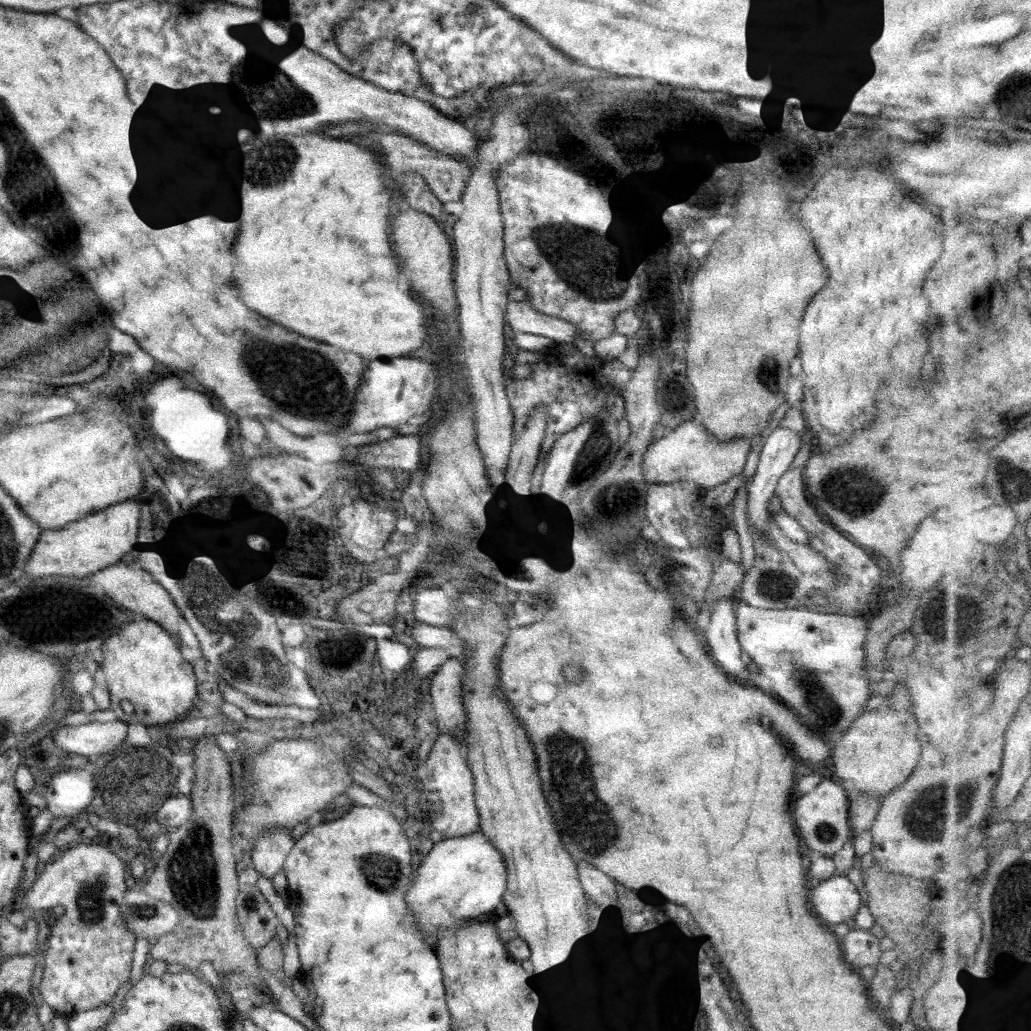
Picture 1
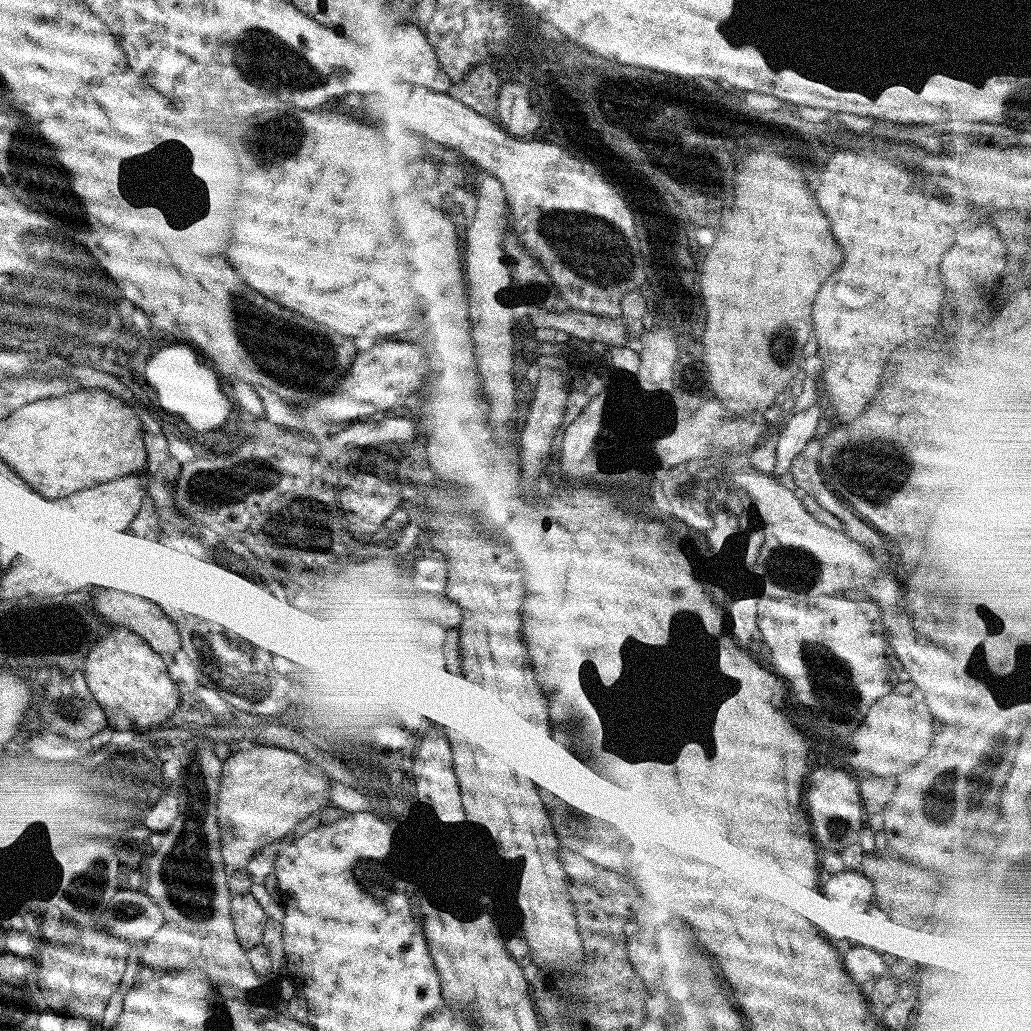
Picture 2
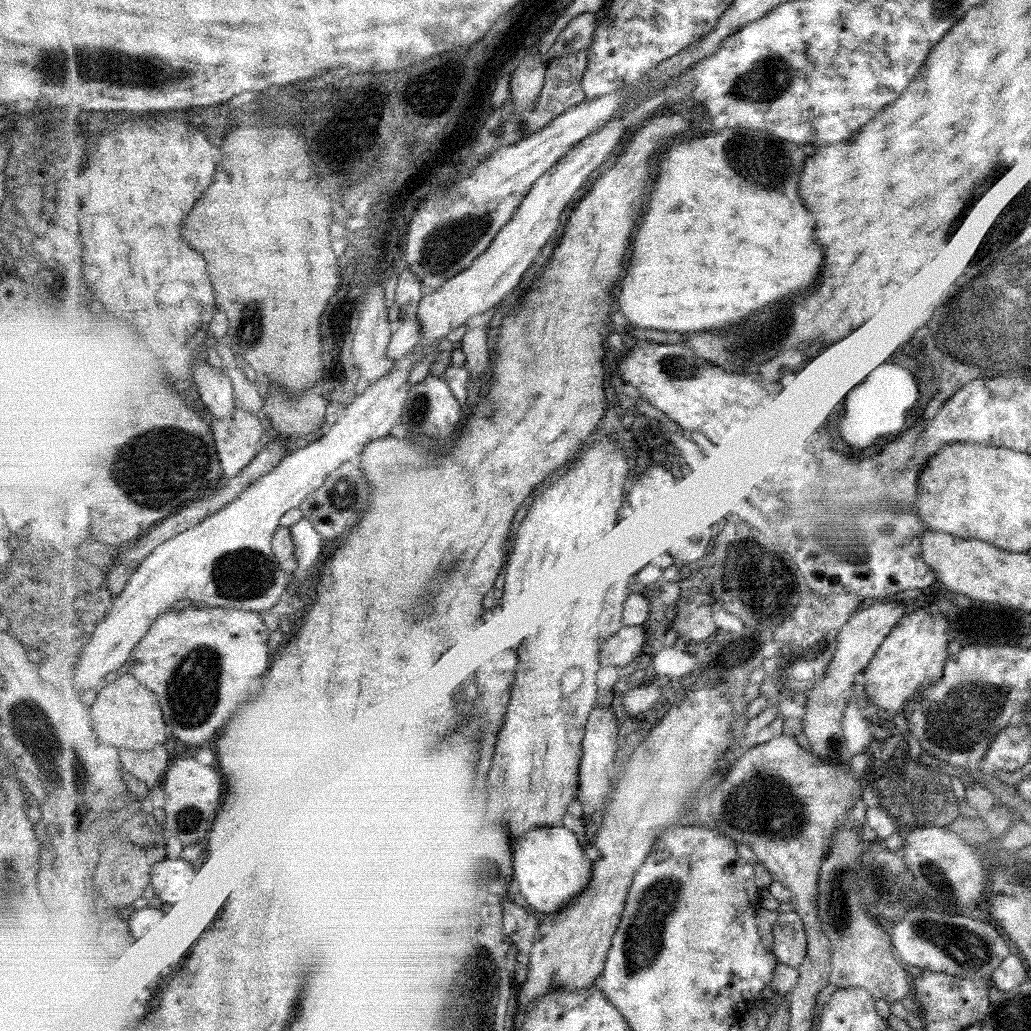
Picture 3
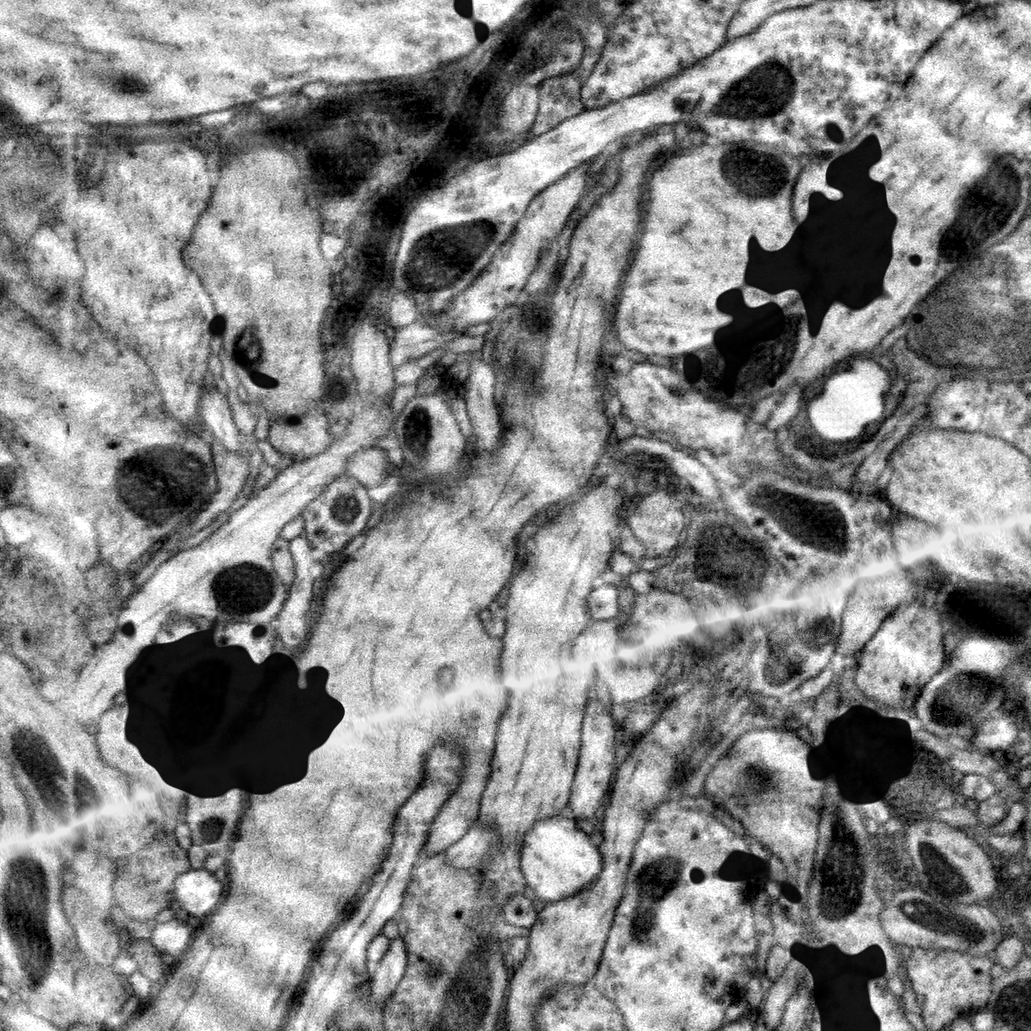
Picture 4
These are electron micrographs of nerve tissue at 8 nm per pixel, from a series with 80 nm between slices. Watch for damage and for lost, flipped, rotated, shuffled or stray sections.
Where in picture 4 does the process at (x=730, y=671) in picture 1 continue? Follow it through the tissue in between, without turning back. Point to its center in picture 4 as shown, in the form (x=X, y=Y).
(x=293, y=623)

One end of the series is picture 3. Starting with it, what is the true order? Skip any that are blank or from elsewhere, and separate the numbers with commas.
3, 4, 2, 1

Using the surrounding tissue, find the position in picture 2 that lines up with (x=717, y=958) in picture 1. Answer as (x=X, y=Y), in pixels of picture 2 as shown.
(x=717, y=972)

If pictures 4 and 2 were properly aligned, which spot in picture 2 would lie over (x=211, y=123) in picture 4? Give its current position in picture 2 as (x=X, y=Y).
(x=817, y=119)

